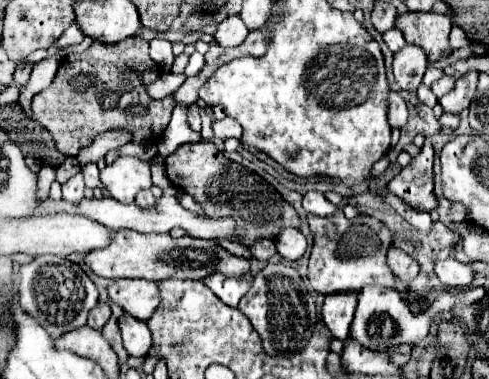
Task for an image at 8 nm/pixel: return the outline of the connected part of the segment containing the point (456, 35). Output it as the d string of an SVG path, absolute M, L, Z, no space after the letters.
M455 24L455 26L453 26L453 30L451 30L449 44L451 44L451 48L453 48L453 50L457 50L457 48L461 48L461 46L467 46L467 44L469 44L469 40L467 40L465 32L463 32L457 24Z

